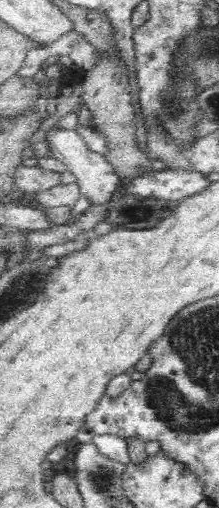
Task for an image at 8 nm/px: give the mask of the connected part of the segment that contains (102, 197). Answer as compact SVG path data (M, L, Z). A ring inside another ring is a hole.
M50 129L47 132L46 139L49 143L49 155L64 162L67 170L76 176L81 197L88 199L90 205L96 207L112 201L112 197L114 197L114 193L120 185L121 177L113 170L112 164L106 159L106 156L92 151L77 130Z

